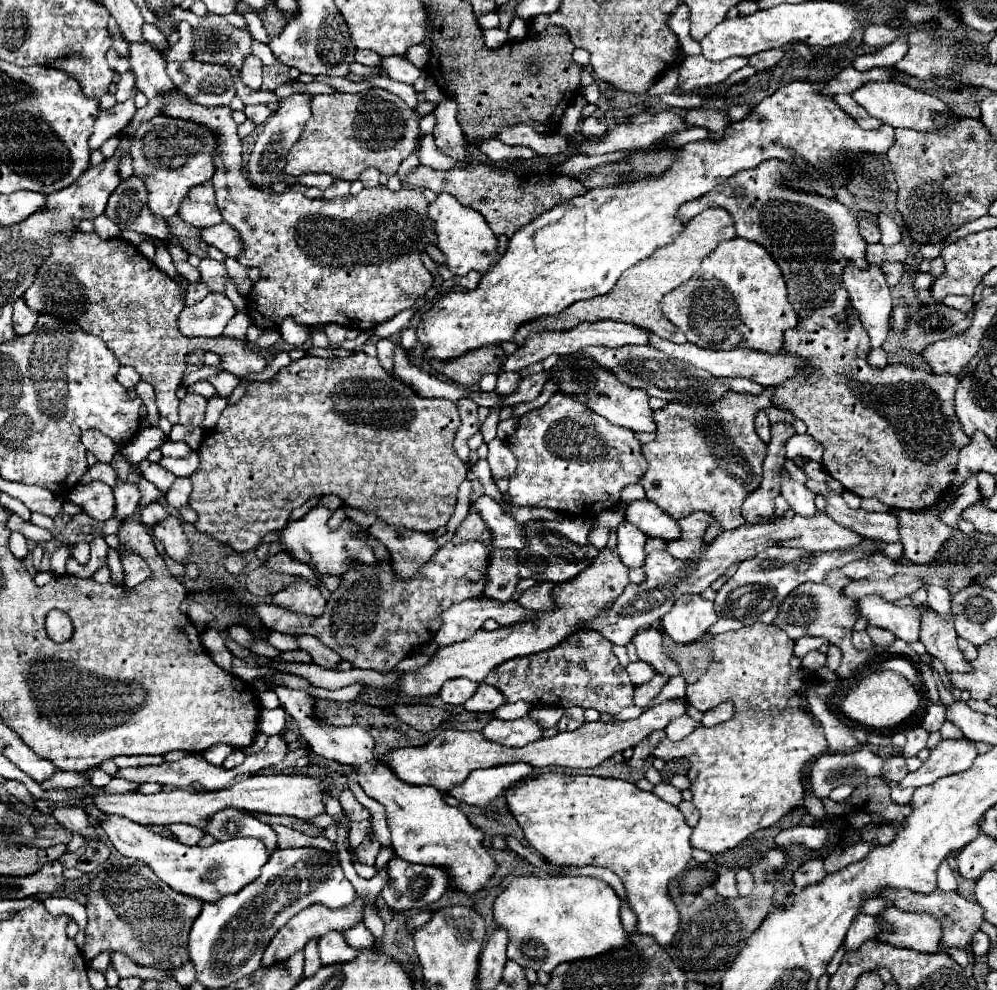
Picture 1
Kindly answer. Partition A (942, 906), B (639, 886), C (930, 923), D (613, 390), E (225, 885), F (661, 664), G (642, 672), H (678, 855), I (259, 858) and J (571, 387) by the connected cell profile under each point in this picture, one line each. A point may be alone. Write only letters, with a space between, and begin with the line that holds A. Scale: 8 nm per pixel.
A
B H
C
D J
E I
F
G

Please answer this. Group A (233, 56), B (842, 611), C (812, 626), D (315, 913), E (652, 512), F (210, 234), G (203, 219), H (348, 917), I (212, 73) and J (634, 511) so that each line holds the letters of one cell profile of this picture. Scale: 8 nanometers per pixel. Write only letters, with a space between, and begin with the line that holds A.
A
B C
D H
E J
F
G
I

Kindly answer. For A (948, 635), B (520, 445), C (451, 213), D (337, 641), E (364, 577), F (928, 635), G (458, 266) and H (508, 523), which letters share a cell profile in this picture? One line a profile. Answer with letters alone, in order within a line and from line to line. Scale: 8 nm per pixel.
A F
B
C G
D E
H

